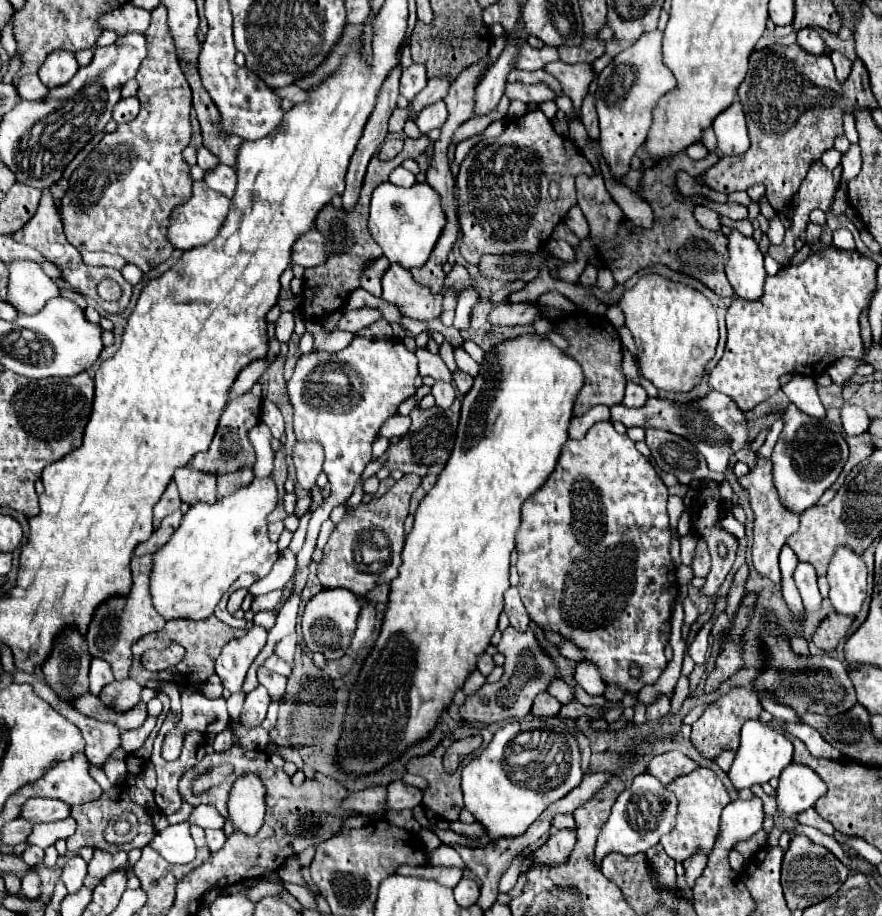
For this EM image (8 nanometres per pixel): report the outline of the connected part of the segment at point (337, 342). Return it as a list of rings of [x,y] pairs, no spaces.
[[[306,321],[306,331],[314,337],[316,351],[338,351],[338,349],[348,347],[354,339],[354,335],[346,333],[346,331],[326,333],[324,327],[320,323],[314,323],[314,321]]]

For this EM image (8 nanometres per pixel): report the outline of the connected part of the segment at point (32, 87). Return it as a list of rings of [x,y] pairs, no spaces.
[[[36,73],[34,75],[24,75],[18,81],[18,87],[16,89],[18,89],[20,99],[26,99],[26,101],[40,101],[48,93],[48,87],[40,81],[40,77]]]

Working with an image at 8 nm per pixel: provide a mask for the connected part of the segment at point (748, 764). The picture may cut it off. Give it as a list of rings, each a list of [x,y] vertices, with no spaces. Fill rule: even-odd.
[[[746,721],[742,727],[742,739],[736,753],[736,759],[728,771],[728,777],[736,789],[752,787],[754,783],[766,783],[772,777],[778,777],[786,765],[792,763],[794,745],[786,737],[786,725],[778,721],[770,723],[758,723],[758,721]]]

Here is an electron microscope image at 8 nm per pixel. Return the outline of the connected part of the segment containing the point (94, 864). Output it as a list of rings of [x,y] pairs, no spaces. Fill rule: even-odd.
[[[94,851],[92,861],[88,863],[88,873],[104,879],[106,875],[110,875],[110,871],[122,867],[128,861],[128,853],[126,851],[116,851],[116,853],[108,853],[108,851]]]

